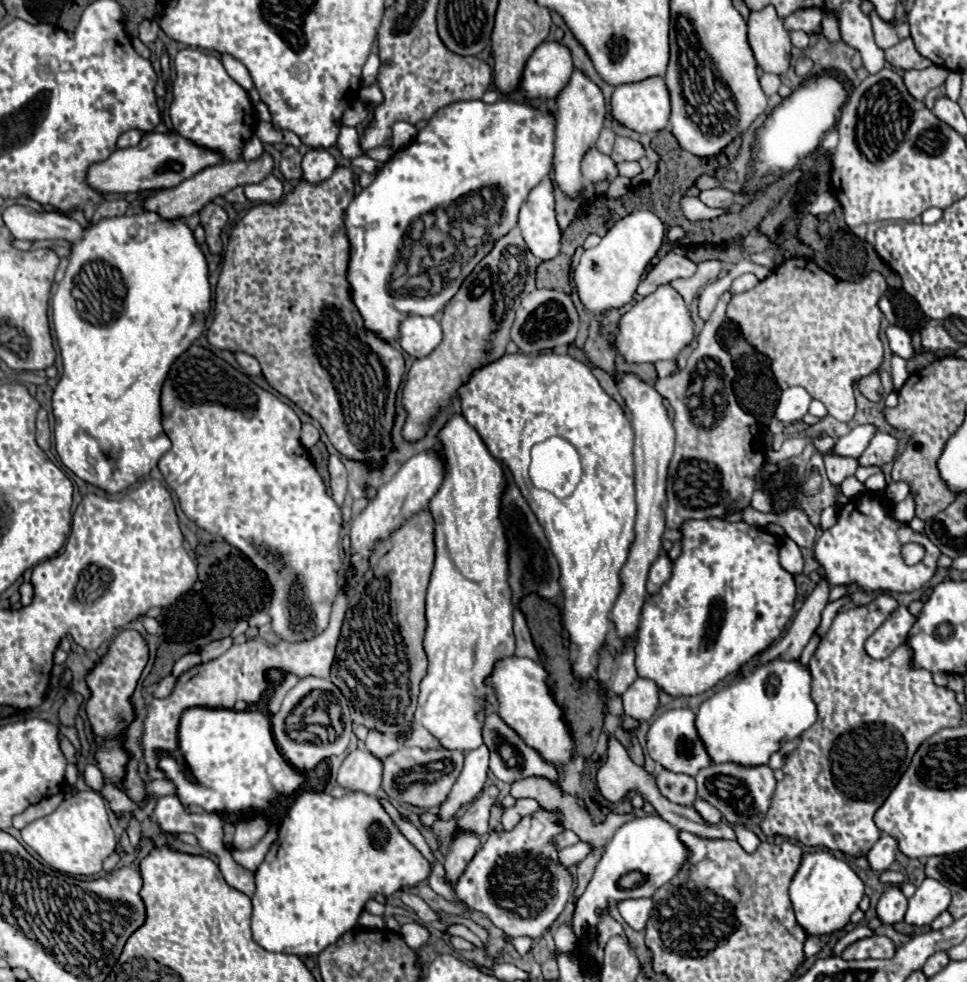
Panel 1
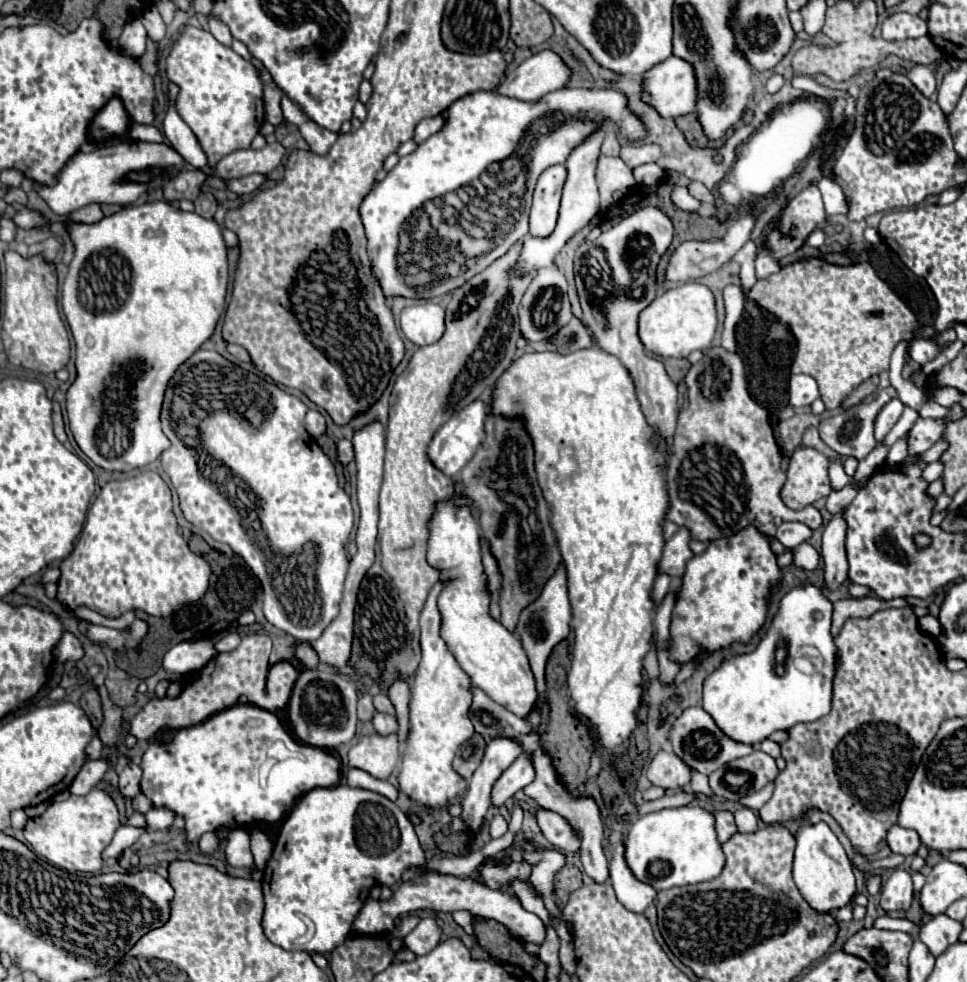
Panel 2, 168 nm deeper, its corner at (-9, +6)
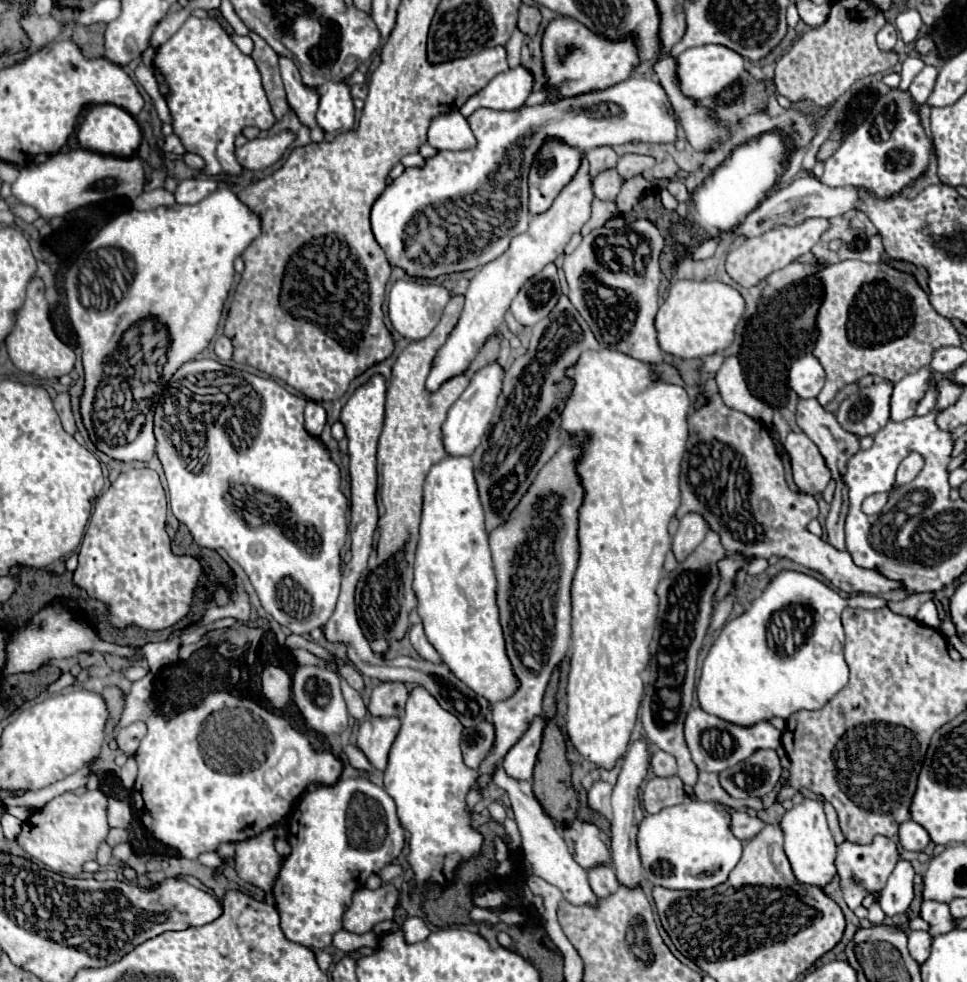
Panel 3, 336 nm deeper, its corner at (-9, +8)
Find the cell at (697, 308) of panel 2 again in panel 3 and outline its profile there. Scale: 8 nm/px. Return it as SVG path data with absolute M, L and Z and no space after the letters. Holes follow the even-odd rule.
M677 281L671 285L663 305L655 315L659 347L675 357L693 359L719 353L733 341L733 331L743 315L743 297L719 281Z

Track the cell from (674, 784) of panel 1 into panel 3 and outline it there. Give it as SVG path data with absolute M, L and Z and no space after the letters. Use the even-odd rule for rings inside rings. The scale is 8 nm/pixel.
M657 749L653 755L651 755L651 769L657 777L673 777L677 775L677 763L673 759L673 755Z

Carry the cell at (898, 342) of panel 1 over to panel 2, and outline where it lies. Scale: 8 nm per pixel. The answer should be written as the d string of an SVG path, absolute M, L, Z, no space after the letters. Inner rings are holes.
M913 341L911 345L911 359L919 365L925 365L927 361L933 361L939 355L939 347L935 341Z

